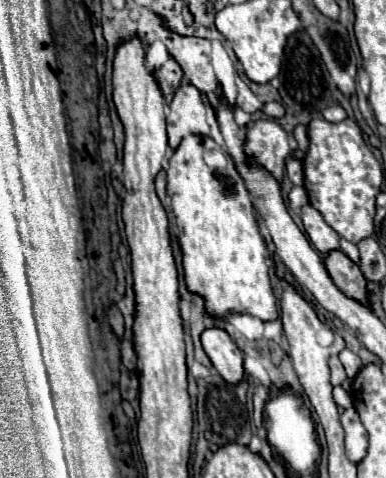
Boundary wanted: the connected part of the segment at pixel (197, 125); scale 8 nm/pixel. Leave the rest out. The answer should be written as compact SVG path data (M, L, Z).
M181 84L175 90L169 110L171 112L167 116L167 134L169 134L169 146L173 150L177 148L183 134L187 132L209 136L205 106L203 106L199 90L193 84Z

